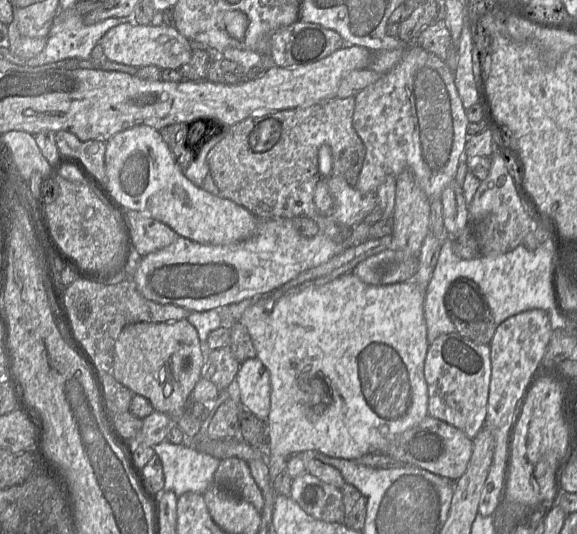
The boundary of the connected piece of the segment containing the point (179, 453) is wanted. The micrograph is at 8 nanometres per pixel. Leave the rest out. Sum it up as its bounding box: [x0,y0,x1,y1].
[132,441,220,497]

